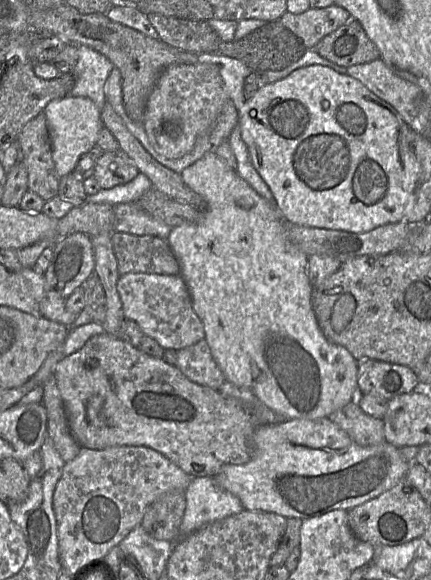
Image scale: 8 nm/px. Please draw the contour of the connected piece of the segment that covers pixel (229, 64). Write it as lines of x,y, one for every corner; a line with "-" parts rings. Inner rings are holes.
220,53
199,54
198,63
209,63
219,67
225,91
240,114
247,102
244,97
245,79
252,70
243,62

